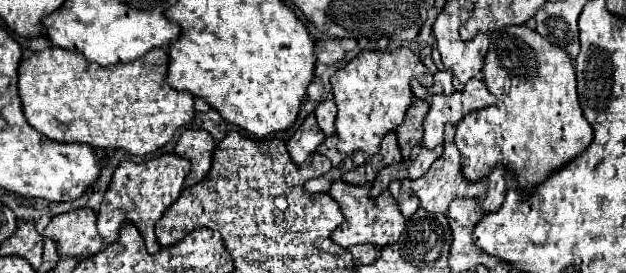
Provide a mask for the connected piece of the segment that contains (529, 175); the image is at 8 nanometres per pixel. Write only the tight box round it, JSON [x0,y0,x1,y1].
[455,25,593,193]

